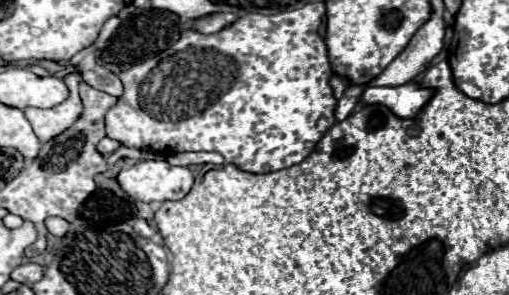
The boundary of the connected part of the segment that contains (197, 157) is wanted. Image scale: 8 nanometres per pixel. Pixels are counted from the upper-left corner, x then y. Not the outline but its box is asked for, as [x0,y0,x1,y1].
[167,153,223,165]

